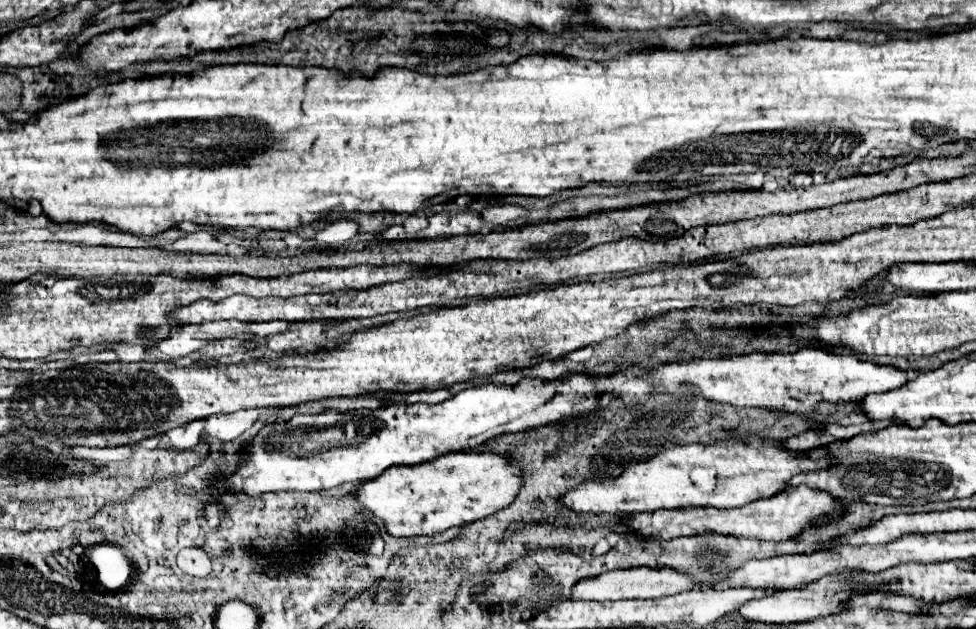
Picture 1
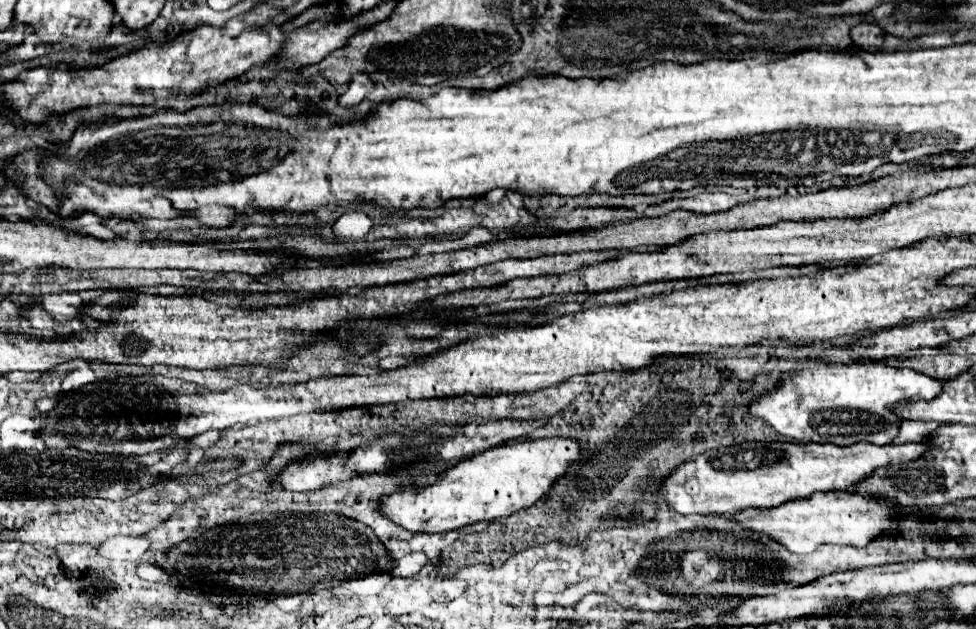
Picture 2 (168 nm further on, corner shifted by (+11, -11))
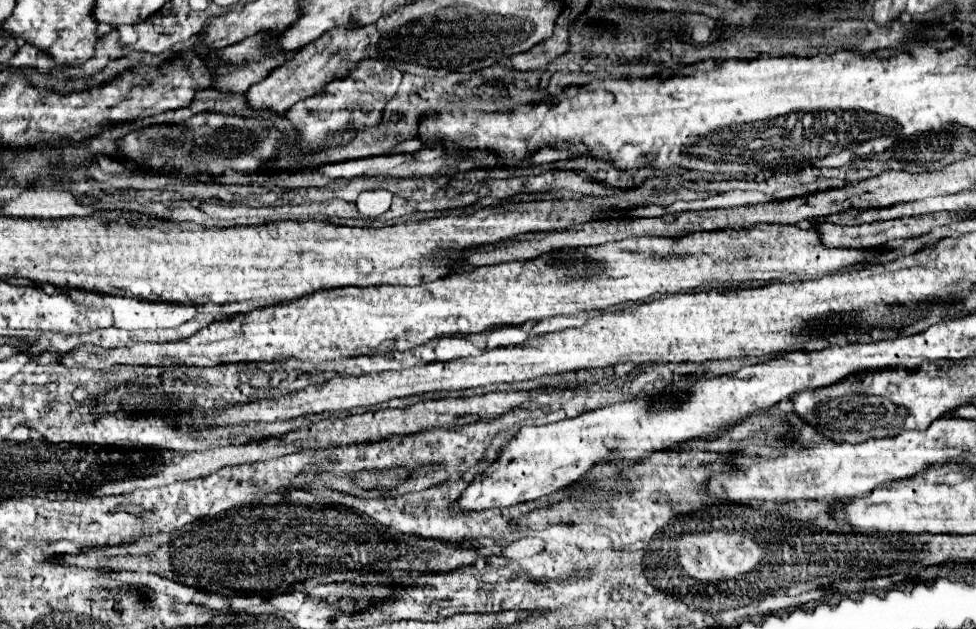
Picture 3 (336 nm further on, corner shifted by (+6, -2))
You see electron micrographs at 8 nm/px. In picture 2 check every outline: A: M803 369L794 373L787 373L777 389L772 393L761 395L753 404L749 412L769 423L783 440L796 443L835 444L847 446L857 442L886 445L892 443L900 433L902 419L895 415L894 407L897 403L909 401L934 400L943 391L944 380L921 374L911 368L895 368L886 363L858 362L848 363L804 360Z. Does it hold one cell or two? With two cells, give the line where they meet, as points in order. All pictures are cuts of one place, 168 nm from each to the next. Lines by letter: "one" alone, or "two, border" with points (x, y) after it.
A: one

